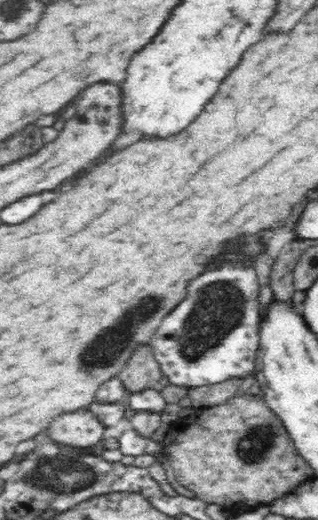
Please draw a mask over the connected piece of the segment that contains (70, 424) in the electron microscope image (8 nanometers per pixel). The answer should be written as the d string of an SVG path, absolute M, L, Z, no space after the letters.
M87 410L57 416L47 434L55 443L75 448L93 447L103 440L103 425Z

